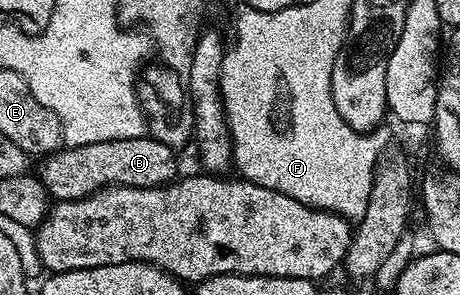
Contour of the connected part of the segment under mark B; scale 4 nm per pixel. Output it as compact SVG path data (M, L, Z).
M143 135L132 139L116 139L104 143L66 145L49 154L40 170L44 187L55 202L75 201L90 197L111 185L156 189L169 185L179 176L176 151L171 145L160 143L154 137Z

